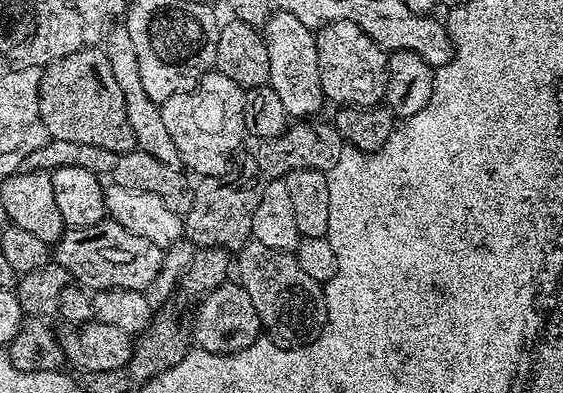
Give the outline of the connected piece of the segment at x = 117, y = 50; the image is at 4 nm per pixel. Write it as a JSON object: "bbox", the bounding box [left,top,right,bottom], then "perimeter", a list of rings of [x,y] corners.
{"bbox":[103,24,181,166],"perimeter":[[[113,24],[108,27],[103,39],[103,49],[107,56],[107,64],[111,64],[111,72],[119,84],[119,92],[123,92],[123,104],[127,104],[127,121],[131,124],[131,132],[137,141],[136,149],[155,156],[155,160],[163,160],[163,164],[177,166],[181,162],[179,148],[171,141],[167,128],[163,125],[161,107],[143,88],[143,80],[139,76],[139,56],[135,56],[135,43],[131,40],[131,32],[127,32],[124,24]]]}

